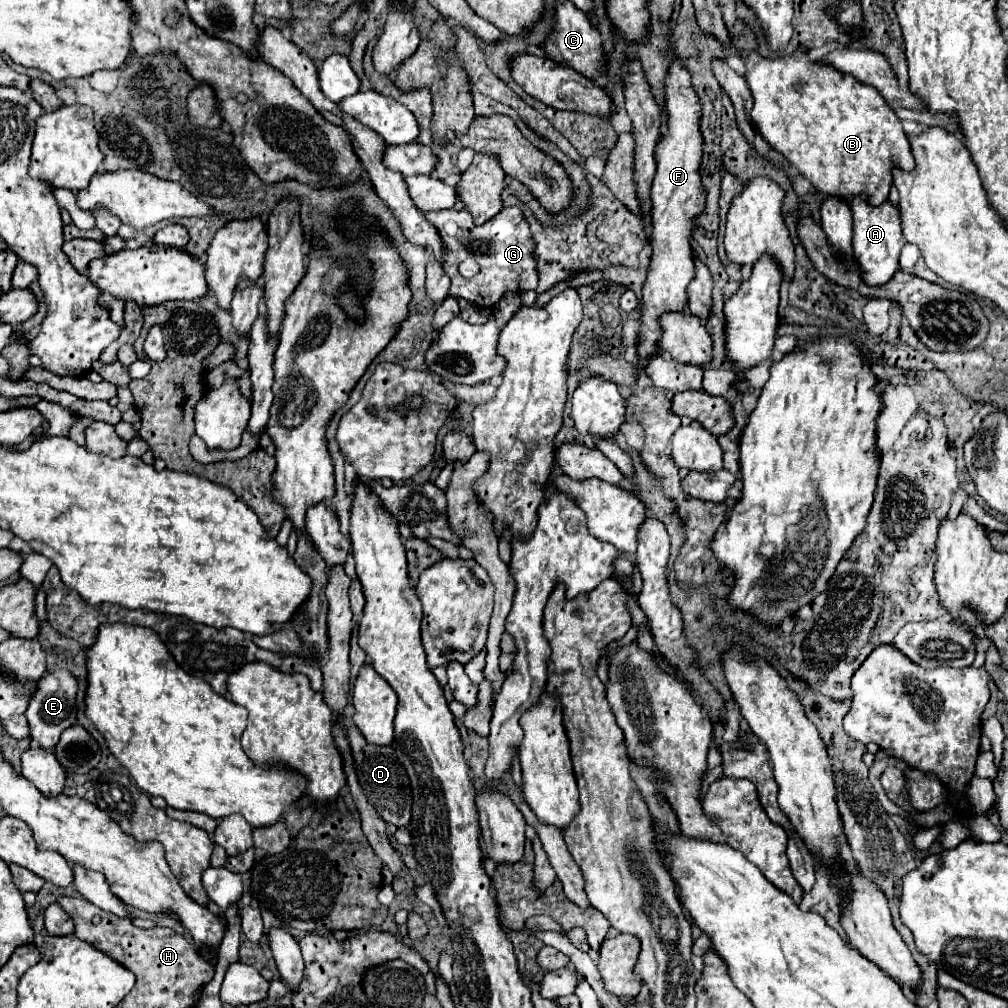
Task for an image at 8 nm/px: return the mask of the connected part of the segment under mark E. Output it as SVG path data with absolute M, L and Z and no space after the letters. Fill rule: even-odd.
M56 670L48 672L38 680L38 688L32 694L32 700L26 710L26 718L30 722L30 734L32 738L44 748L54 750L54 746L60 740L60 734L76 724L76 694L78 694L78 680L68 670Z

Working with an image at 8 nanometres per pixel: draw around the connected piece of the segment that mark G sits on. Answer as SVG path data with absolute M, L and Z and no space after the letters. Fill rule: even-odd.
M518 206L504 208L492 220L482 226L472 222L472 214L468 210L440 210L428 212L426 218L436 226L440 238L444 240L444 272L452 278L450 294L456 298L464 298L478 308L494 308L498 300L506 292L522 294L526 290L536 290L538 270L534 262L534 238L530 226ZM466 258L472 258L480 264L480 272L466 280L458 272L458 264Z

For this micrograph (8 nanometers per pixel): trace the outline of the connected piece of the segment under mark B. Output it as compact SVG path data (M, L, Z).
M758 50L750 54L742 52L742 56L746 58L746 80L754 96L750 118L756 130L760 130L762 138L792 166L796 166L798 172L806 176L824 196L836 194L850 200L866 192L868 202L878 206L888 198L894 166L904 170L914 168L910 142L904 134L902 122L876 88L860 84L852 76L840 76L836 68L824 68L824 64L810 60L804 50L796 50L794 54L780 58L764 58Z

